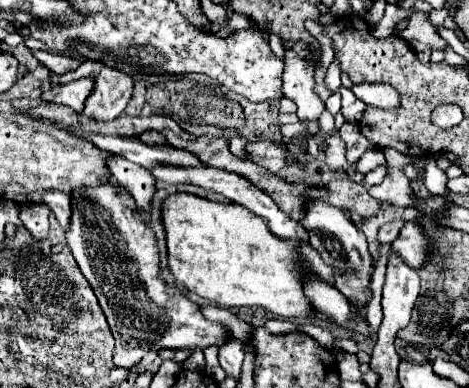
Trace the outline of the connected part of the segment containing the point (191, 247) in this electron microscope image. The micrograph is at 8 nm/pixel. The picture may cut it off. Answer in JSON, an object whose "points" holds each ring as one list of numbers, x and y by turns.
{"points":[[175,193,163,201,161,219,165,227,167,261,169,261,171,275,189,293,195,293,213,305,219,305,225,309,251,305,251,307,265,307,267,311,275,313,279,319,313,319,315,315,301,289,301,271,297,271,299,267,297,263,293,263,295,253,303,255,309,271,321,275,323,281,333,283,335,271,323,263,321,255,307,241,293,243,293,241,277,239,267,229,265,219,251,215,249,211,245,211,245,207,239,207,235,203,219,203,219,201,209,201,191,193]]}

